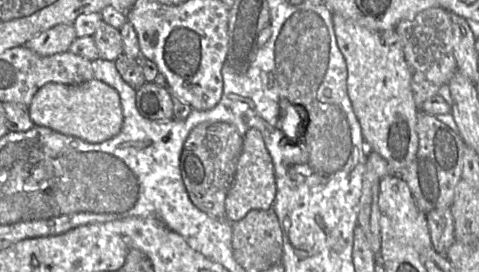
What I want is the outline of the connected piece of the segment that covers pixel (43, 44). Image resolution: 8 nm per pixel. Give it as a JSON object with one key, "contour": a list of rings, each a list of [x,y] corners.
{"contour":[[[59,24],[35,36],[24,46],[41,56],[51,56],[69,51],[76,37],[74,25]]]}

